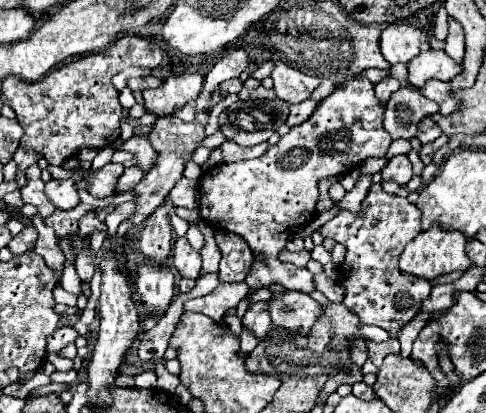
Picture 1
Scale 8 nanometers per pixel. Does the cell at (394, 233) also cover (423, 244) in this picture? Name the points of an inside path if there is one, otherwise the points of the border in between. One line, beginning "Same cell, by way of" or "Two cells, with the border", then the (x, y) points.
Two cells, with the border (422, 231), (410, 244), (407, 244), (405, 251), (399, 258), (399, 268), (408, 275), (415, 276), (416, 279), (430, 281)

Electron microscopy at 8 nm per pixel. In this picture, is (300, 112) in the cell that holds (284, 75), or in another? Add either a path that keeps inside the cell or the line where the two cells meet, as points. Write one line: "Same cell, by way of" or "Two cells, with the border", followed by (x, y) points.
Two cells, with the border (290, 105), (300, 104), (301, 102), (304, 102), (305, 100), (308, 100), (311, 97)

